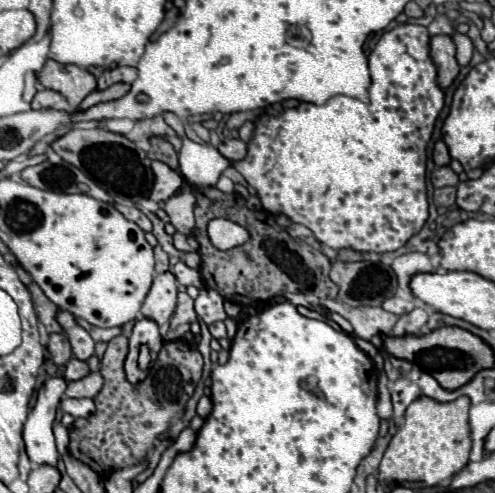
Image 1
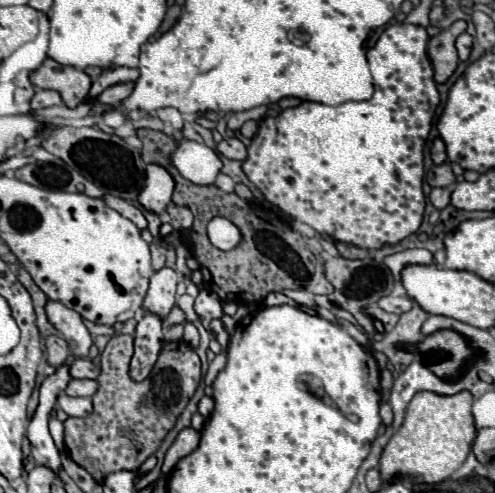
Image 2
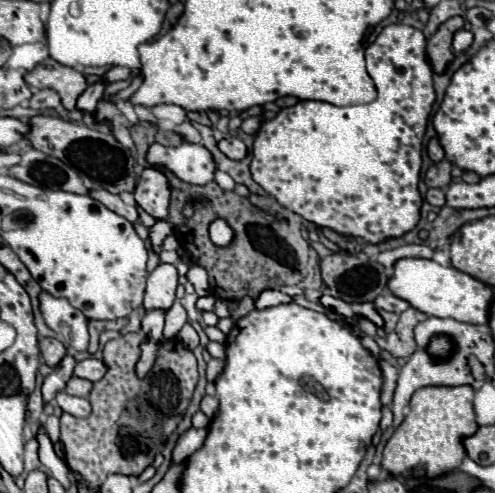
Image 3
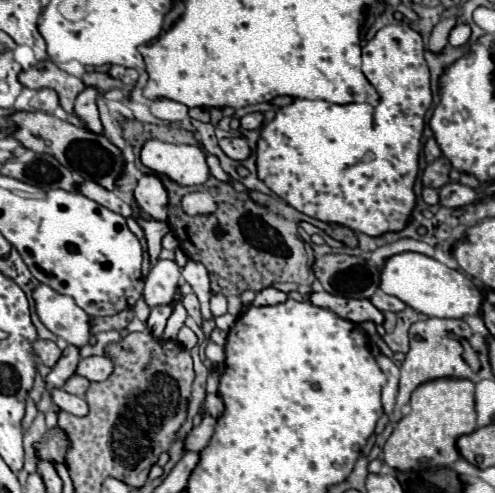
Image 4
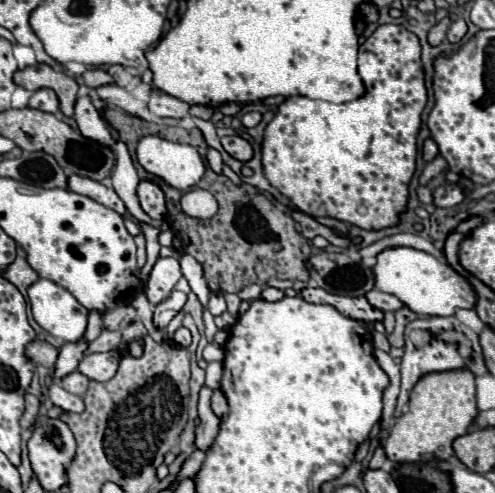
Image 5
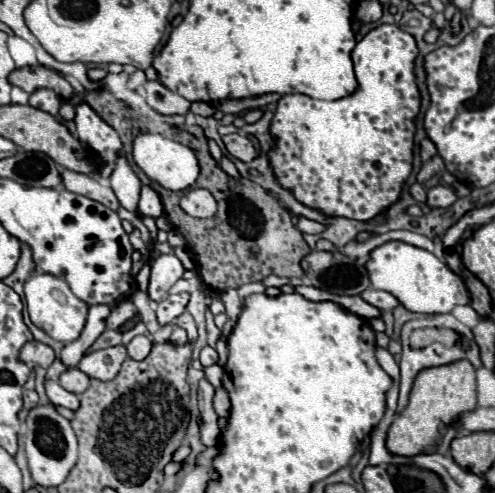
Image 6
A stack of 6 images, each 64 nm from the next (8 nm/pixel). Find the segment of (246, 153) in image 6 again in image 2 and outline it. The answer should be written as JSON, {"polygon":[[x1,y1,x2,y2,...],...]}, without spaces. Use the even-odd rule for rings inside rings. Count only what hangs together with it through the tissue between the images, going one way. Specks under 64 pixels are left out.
{"polygon":[[224,138,218,144,218,152,230,160,244,160,246,158,246,146,238,138]]}

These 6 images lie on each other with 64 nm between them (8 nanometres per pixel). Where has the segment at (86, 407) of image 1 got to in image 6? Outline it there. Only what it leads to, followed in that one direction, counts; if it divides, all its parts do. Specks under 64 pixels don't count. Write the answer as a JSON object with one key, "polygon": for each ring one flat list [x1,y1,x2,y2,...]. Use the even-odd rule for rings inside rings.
{"polygon":[[46,380,46,382,44,382,44,388,46,388,46,396,50,398,50,402,52,402,54,406,66,406,66,408,70,408,70,410,78,410,78,406,80,406,78,396,72,394,72,392,68,392,68,390,64,390,58,382]]}

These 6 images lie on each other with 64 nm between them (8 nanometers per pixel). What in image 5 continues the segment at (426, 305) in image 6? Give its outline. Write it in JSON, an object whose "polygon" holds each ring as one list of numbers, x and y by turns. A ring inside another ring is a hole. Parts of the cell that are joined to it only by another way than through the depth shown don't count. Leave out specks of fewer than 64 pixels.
{"polygon":[[396,246,386,248,376,256,374,288,394,294,404,306,422,316,452,316,456,308,474,308,476,294,466,278,452,270,446,262,440,262,428,252]]}

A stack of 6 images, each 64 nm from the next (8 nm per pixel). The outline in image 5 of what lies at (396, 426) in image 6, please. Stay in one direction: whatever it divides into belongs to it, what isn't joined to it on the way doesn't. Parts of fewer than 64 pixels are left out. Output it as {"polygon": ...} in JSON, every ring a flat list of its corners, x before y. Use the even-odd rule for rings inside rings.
{"polygon":[[468,368,424,374,410,394,410,410,396,420,390,436,384,442,386,456,396,462,414,462,424,454,448,460,454,456,454,438,468,432,476,414,474,374]]}

